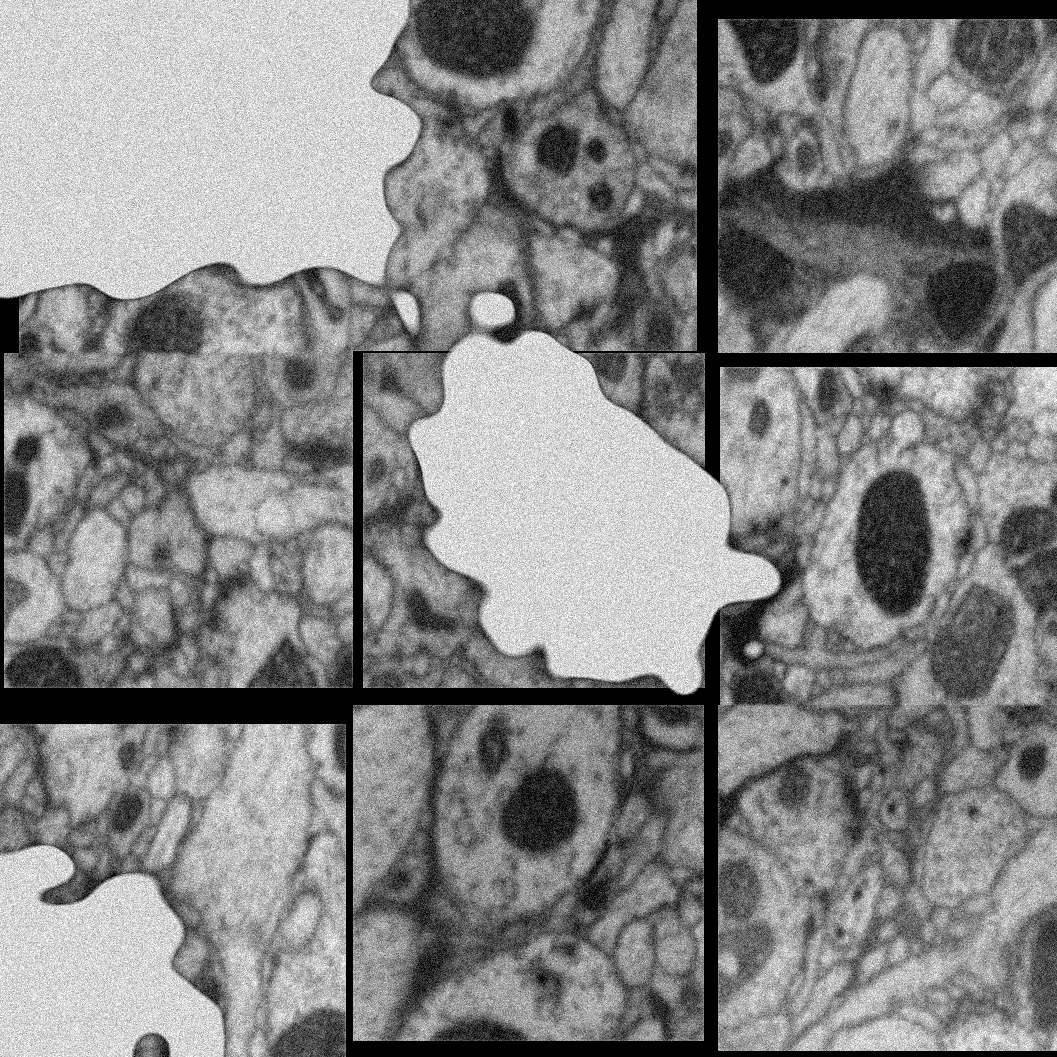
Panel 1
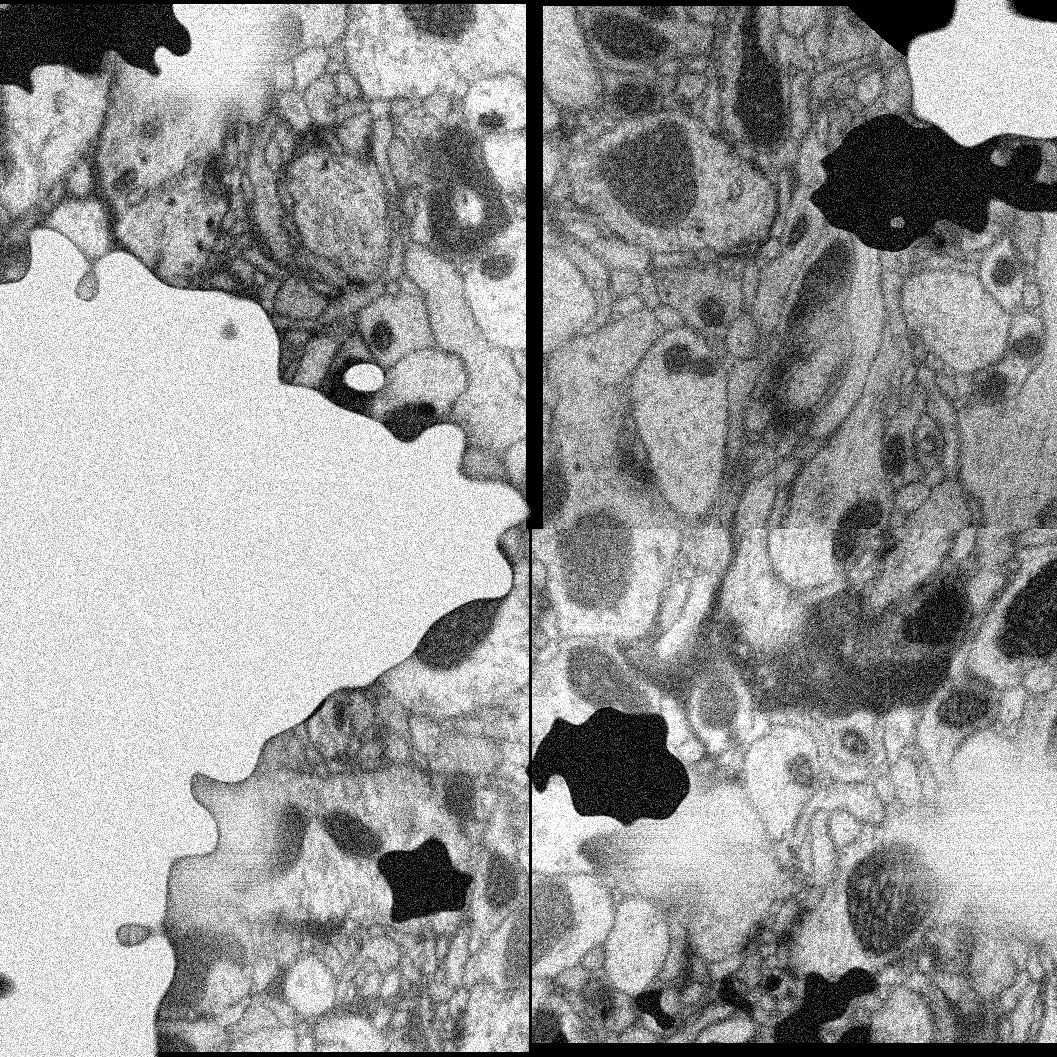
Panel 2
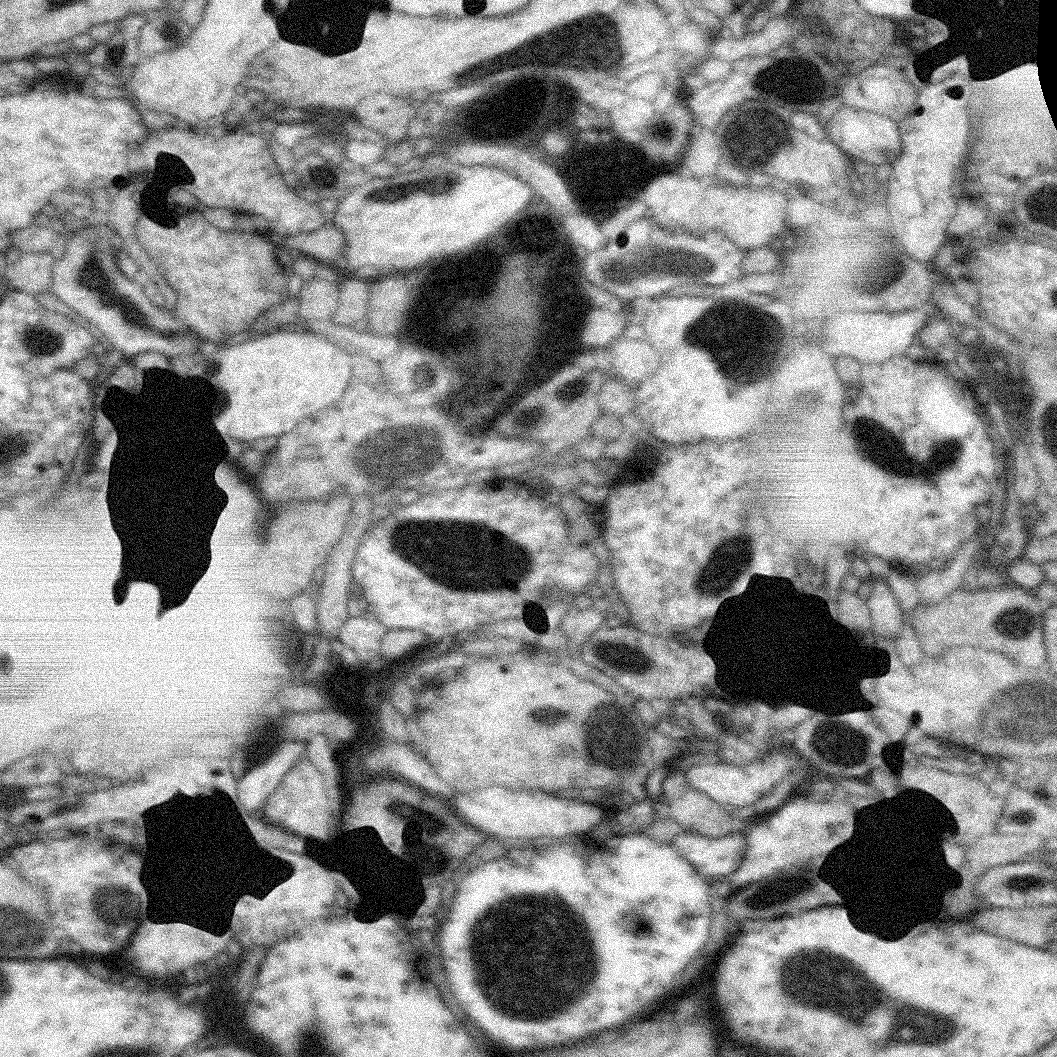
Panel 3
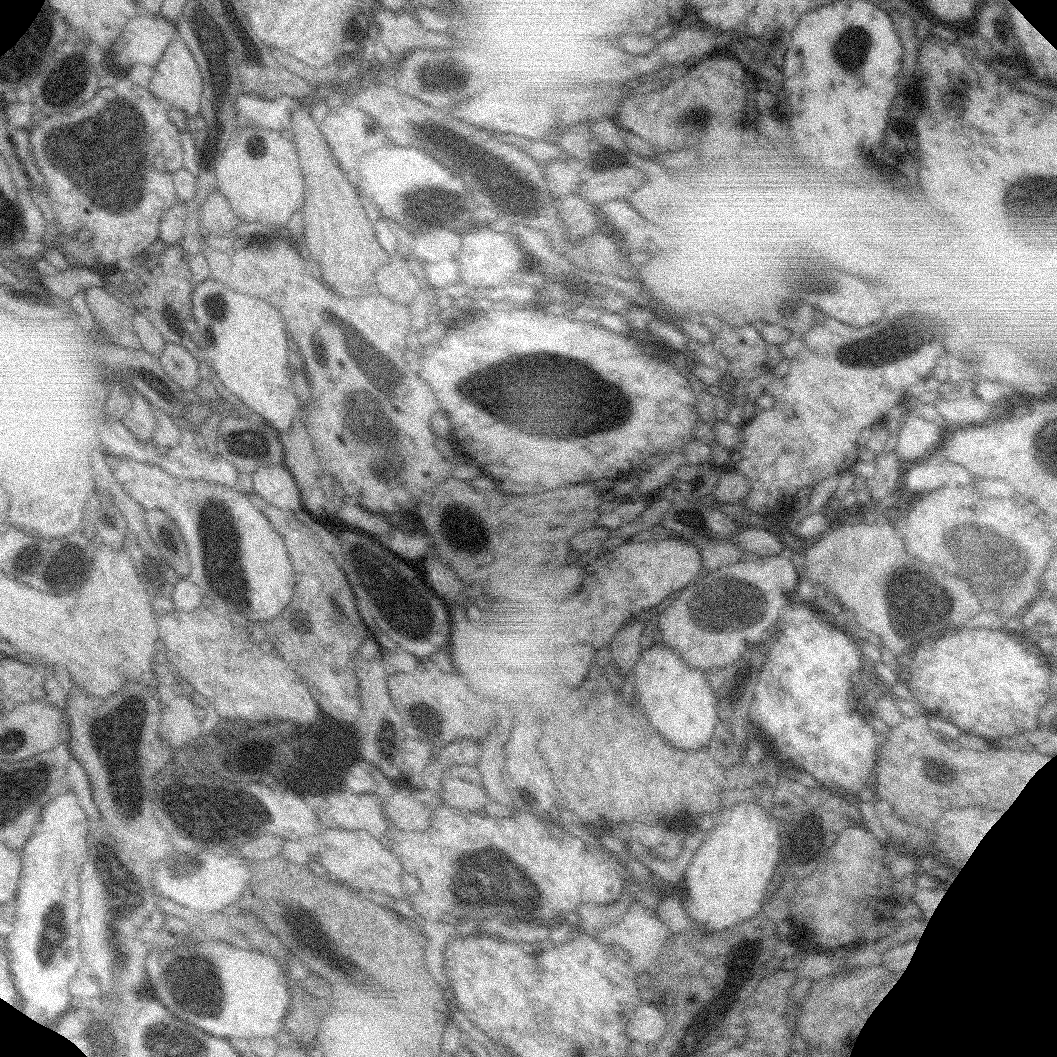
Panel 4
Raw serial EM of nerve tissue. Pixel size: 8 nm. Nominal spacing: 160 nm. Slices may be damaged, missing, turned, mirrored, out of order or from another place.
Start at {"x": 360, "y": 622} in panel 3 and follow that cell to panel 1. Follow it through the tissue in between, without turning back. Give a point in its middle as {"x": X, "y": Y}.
{"x": 787, "y": 629}

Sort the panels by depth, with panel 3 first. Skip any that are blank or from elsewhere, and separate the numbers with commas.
3, 1, 2, 4

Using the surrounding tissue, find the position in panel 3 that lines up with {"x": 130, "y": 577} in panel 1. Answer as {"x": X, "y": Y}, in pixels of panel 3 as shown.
{"x": 840, "y": 313}

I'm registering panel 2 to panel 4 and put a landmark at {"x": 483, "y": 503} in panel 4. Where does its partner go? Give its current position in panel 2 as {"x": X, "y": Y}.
{"x": 560, "y": 667}

